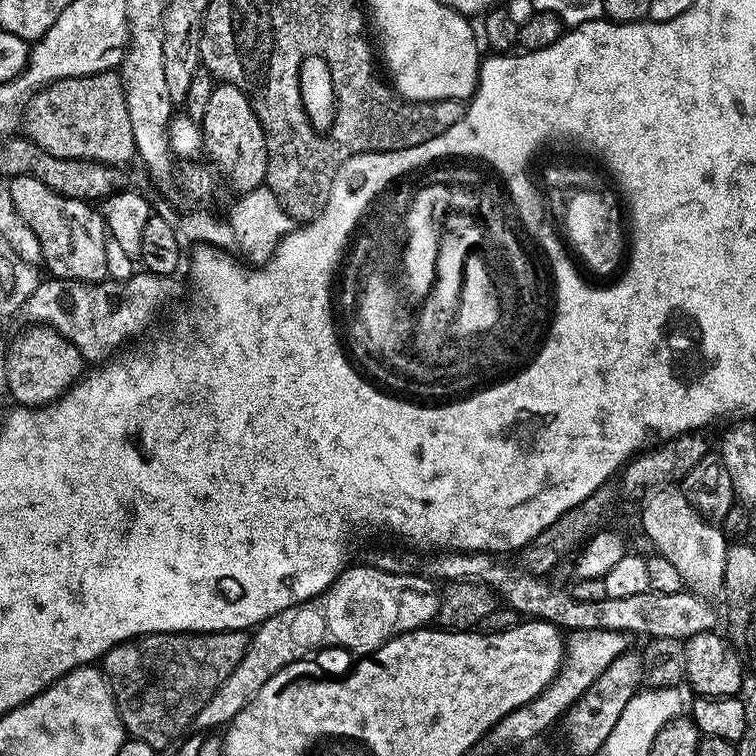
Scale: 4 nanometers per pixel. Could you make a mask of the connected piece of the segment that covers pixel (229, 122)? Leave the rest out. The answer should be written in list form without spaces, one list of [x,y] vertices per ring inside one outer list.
[[[231,86],[217,87],[216,93],[210,98],[210,106],[206,106],[206,118],[202,121],[204,146],[207,155],[212,155],[214,163],[220,167],[220,172],[237,188],[240,194],[258,190],[266,184],[268,178],[268,151],[266,138],[262,130],[262,122],[258,122],[258,114],[254,114],[252,101],[242,94],[242,90]]]

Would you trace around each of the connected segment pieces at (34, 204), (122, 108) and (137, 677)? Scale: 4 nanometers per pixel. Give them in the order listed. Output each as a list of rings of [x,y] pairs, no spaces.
[[[14,177],[8,185],[10,198],[14,198],[14,206],[20,217],[38,234],[38,242],[42,242],[44,255],[43,267],[49,268],[51,275],[58,280],[73,280],[79,284],[98,285],[109,279],[107,274],[107,242],[110,239],[108,225],[104,222],[103,211],[97,210],[84,200],[64,197],[55,193],[50,187],[43,185],[36,177]]]
[[[103,72],[97,76],[83,76],[69,80],[57,80],[40,92],[27,108],[23,119],[23,131],[46,153],[54,158],[70,160],[89,160],[107,164],[114,169],[122,169],[137,159],[134,122],[128,109],[128,90],[116,72]]]
[[[156,632],[111,648],[104,655],[102,671],[112,688],[125,733],[157,750],[170,747],[175,740],[183,741],[193,731],[196,719],[204,714],[210,698],[238,670],[249,643],[250,638],[242,638],[242,632]]]

